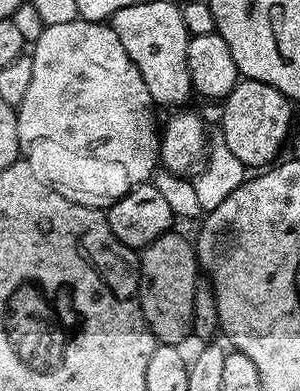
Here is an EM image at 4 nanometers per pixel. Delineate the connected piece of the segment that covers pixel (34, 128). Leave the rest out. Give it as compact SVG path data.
M78 18L61 25L46 26L33 42L29 55L33 62L33 79L29 81L29 91L26 92L25 98L17 105L17 115L19 150L22 159L29 166L29 170L33 170L35 177L43 184L50 184L51 187L59 189L63 195L81 206L110 206L125 194L129 194L137 185L148 183L161 164L159 158L161 128L158 123L155 125L157 105L149 94L149 86L145 86L145 78L141 78L141 70L137 70L137 66L133 66L133 58L125 54L125 46L121 46L121 38L117 38L110 23Z

